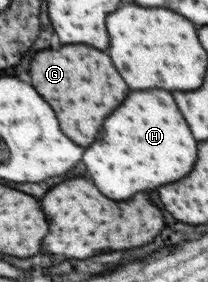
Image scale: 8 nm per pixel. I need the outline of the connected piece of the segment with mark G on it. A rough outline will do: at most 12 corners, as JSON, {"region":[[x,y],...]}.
{"region":[[89,45],[39,51],[31,85],[81,147],[129,93]]}

